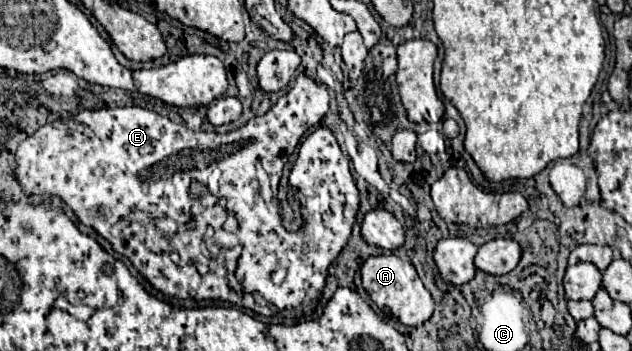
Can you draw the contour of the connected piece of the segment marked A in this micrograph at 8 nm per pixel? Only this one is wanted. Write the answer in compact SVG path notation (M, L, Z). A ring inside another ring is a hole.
M394 254L370 256L362 264L362 286L378 308L390 306L392 314L406 326L422 326L434 312L434 300L430 292L424 288L422 280L416 274L416 268L410 260L400 260Z

